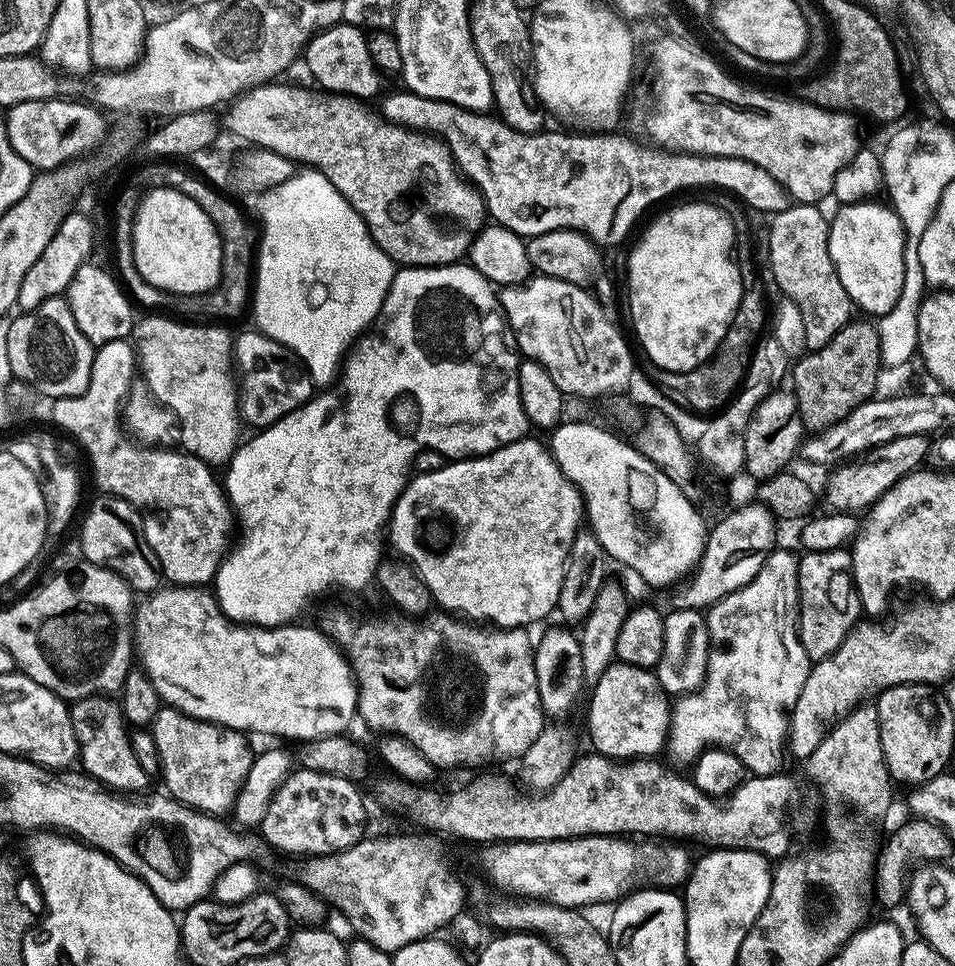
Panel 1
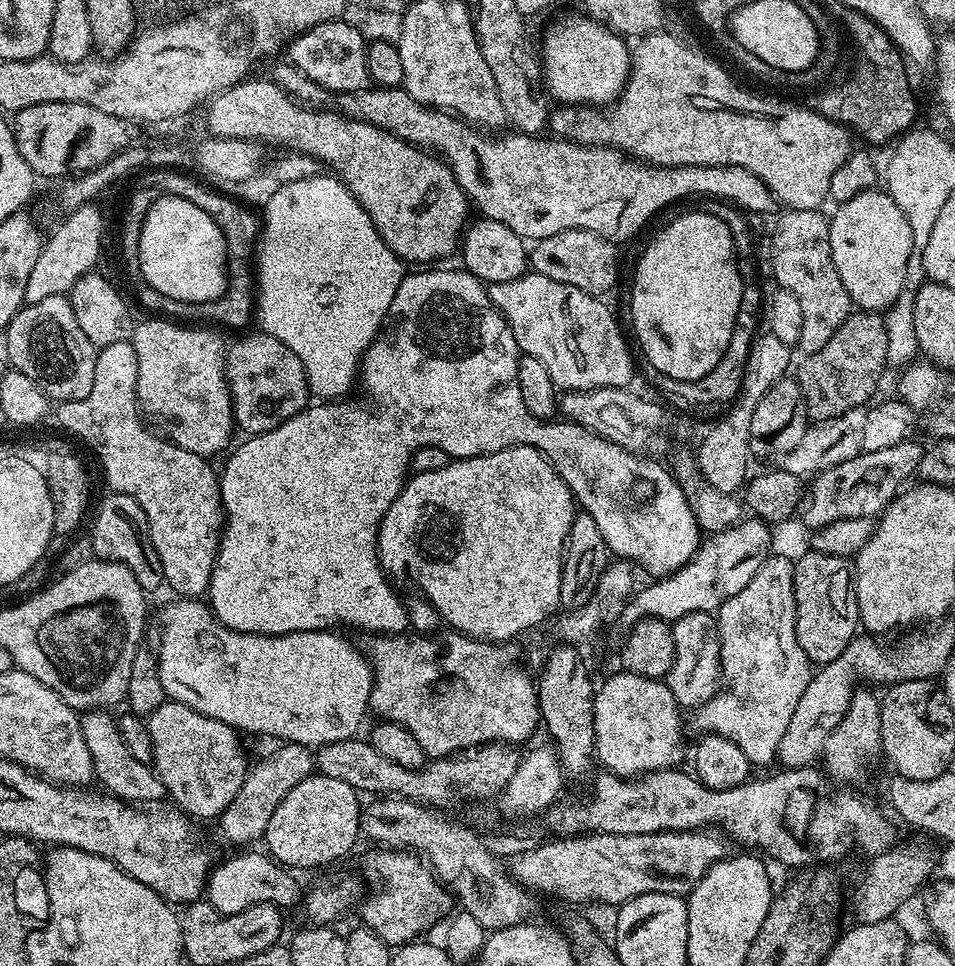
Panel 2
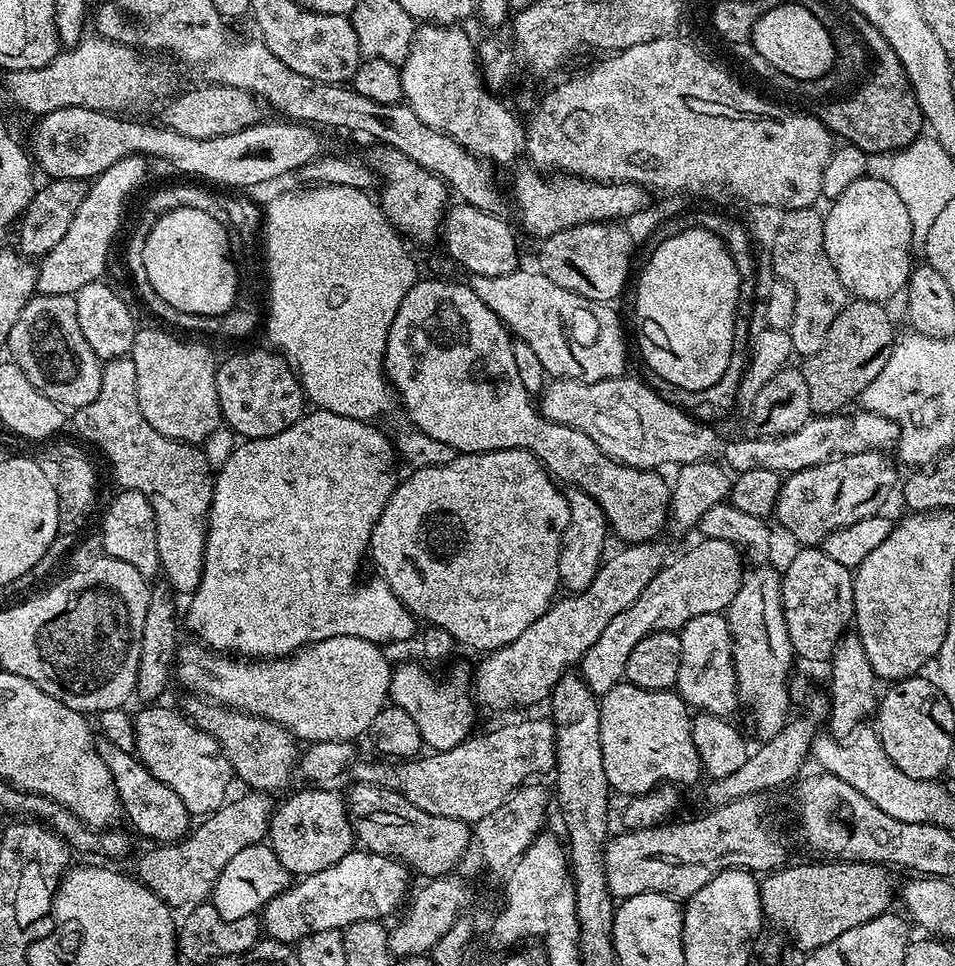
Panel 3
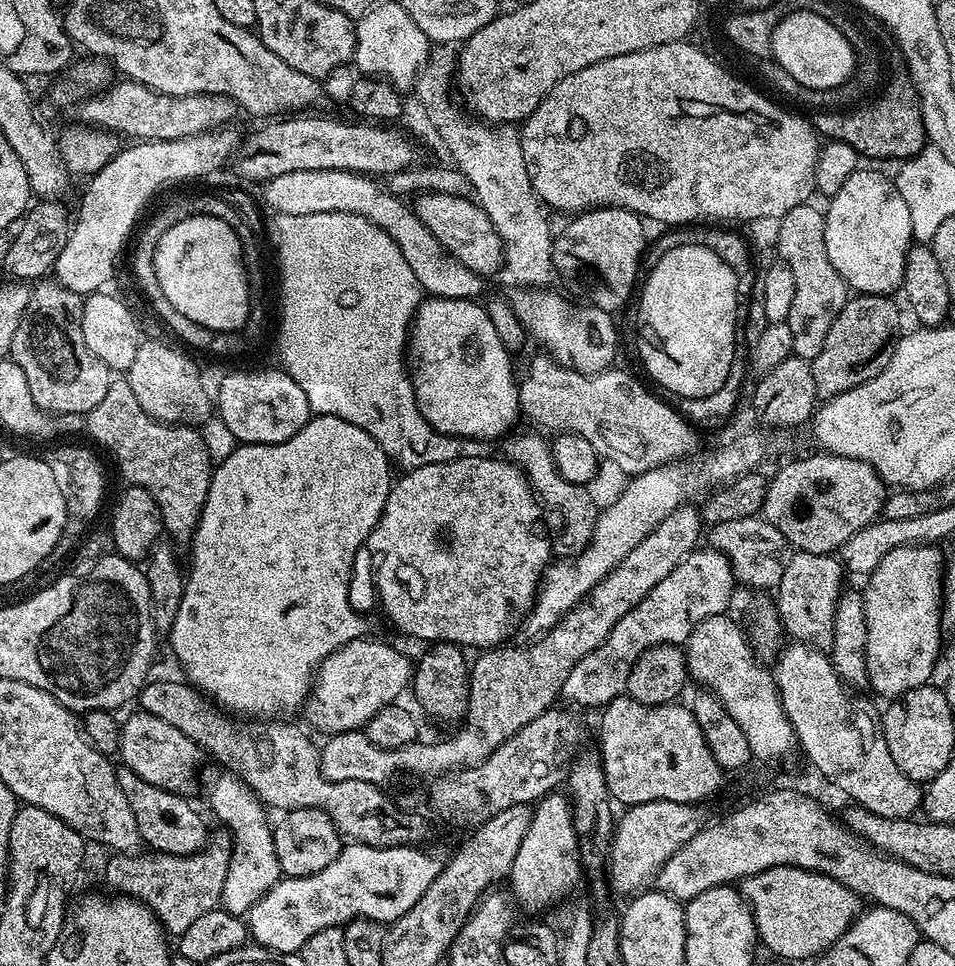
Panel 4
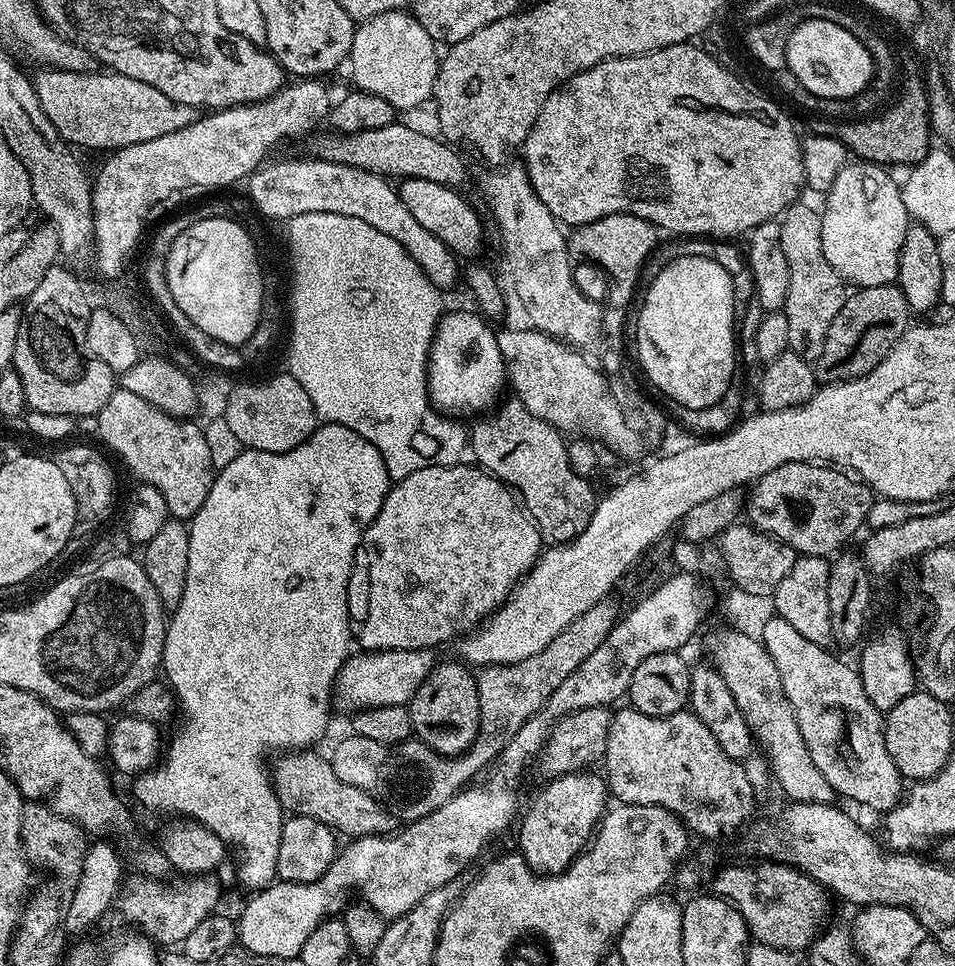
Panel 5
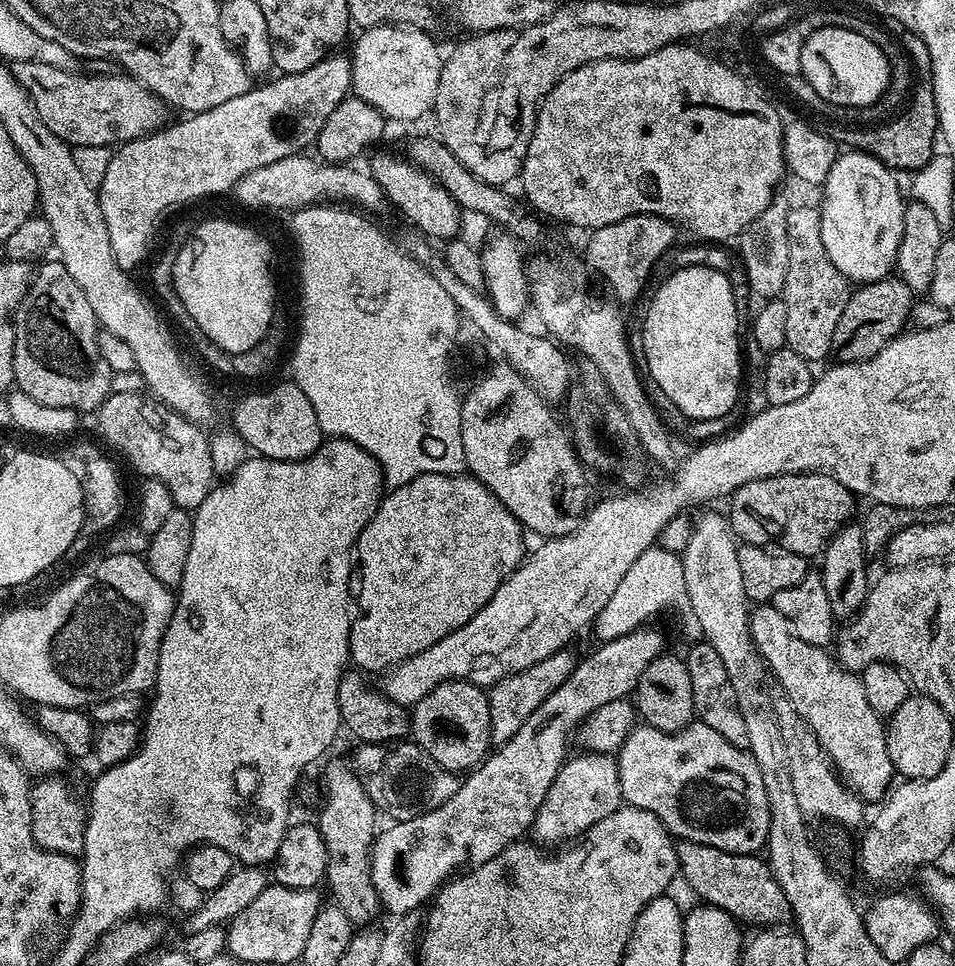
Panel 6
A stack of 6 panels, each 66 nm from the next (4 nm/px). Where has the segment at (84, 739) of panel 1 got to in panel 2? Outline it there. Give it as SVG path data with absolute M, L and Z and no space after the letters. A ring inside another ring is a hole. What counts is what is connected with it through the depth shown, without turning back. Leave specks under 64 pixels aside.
M96 706L85 711L80 716L82 726L82 738L86 738L86 750L90 752L92 770L97 781L105 784L107 791L121 800L129 802L144 802L140 800L165 799L164 784L160 777L155 775L153 769L147 764L138 762L134 754L126 746L126 742L120 733L117 717L111 716L103 707Z

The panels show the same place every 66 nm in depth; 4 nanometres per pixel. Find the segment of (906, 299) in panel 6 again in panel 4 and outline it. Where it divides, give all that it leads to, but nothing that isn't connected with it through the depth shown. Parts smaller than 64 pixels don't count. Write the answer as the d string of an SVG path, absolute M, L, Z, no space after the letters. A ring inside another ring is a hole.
M856 294L844 303L838 318L834 318L834 326L830 326L830 334L826 334L822 354L810 362L817 397L837 396L882 374L886 362L890 362L894 354L896 341L902 335L900 308L892 299L891 295Z

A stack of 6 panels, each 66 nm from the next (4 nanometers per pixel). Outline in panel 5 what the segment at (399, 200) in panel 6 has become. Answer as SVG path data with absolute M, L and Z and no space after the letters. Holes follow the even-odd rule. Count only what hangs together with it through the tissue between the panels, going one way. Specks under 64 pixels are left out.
M409 176L399 181L398 191L402 202L406 202L406 210L414 214L414 222L426 226L426 230L430 230L430 234L434 234L434 238L442 241L457 257L472 256L483 246L484 228L480 225L480 216L460 197L457 189Z

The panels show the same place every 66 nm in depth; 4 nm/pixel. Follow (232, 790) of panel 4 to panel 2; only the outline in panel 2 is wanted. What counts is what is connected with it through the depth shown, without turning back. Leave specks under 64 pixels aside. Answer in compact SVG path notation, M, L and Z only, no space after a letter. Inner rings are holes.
M244 850L241 856L228 860L224 865L213 867L206 885L207 899L224 914L238 914L255 904L274 904L287 910L292 903L299 901L302 892L292 881L293 873L285 870L272 859L271 855ZM264 855L264 856L263 856Z

